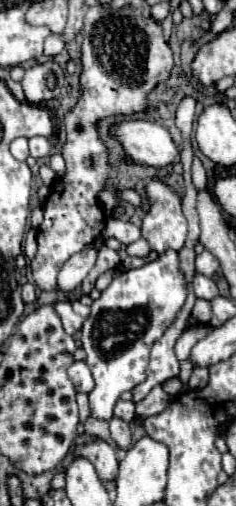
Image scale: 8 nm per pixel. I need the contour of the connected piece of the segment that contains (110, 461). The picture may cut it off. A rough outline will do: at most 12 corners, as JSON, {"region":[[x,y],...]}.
{"region":[[95,439],[77,445],[75,457],[89,459],[101,481],[117,475],[117,453]]}

